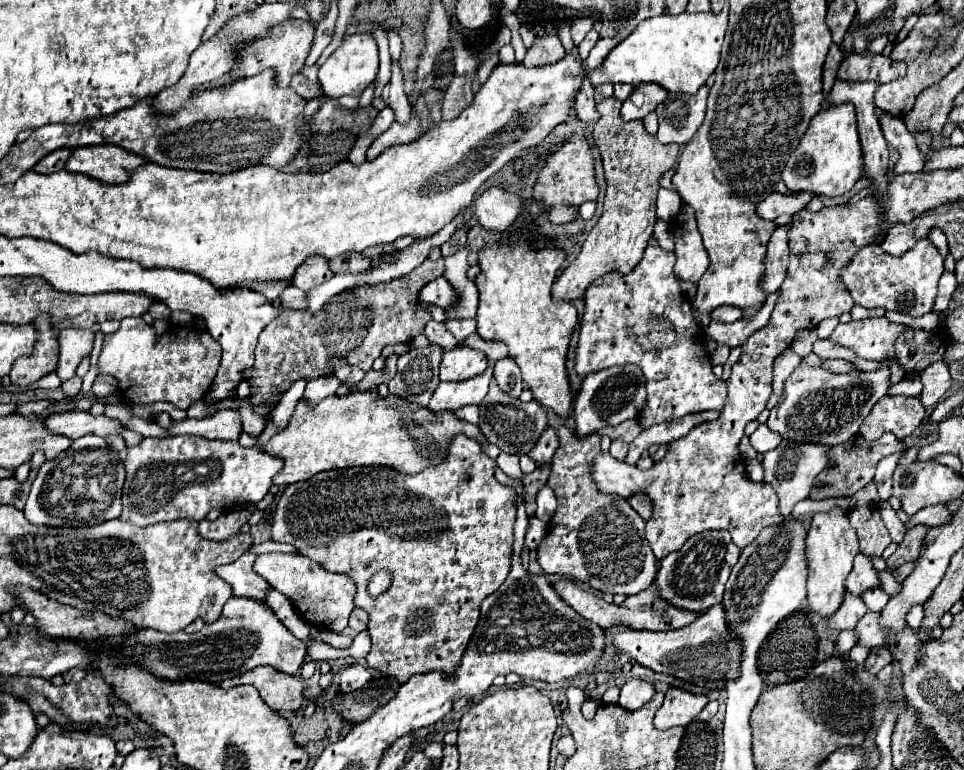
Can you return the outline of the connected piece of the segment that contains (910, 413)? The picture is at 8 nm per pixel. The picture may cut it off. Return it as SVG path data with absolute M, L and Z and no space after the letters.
M884 396L862 422L860 434L866 440L878 440L886 432L892 432L896 438L904 438L910 436L922 420L924 406L920 404L920 398Z

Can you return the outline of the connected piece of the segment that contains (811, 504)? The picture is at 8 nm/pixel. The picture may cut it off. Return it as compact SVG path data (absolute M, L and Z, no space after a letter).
M806 498L806 500L802 500L802 502L798 502L798 504L794 506L794 510L792 510L790 516L794 516L794 518L812 516L812 514L816 514L816 512L828 512L832 506L848 508L848 502L850 502L850 500L840 500L840 502L838 502L838 500L824 500L824 502L816 502L816 500Z

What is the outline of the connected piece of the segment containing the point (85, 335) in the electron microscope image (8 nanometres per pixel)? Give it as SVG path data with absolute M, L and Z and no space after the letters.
M64 328L58 334L60 340L60 360L56 374L60 380L68 380L74 376L80 360L92 352L92 342L94 334L90 330L74 330L74 328Z

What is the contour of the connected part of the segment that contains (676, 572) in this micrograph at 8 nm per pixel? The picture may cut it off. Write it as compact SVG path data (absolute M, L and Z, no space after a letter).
M706 530L700 532L698 536L690 536L690 540L686 540L686 544L678 552L670 552L660 560L654 582L660 598L680 610L690 610L690 612L704 612L710 606L720 604L726 580L738 556L740 552L732 544L728 532Z

